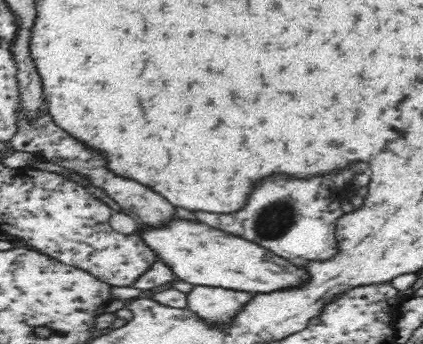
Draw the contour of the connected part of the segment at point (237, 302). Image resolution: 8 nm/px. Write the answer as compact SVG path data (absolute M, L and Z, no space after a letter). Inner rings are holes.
M194 286L187 293L189 310L195 312L207 324L231 324L231 320L243 310L253 294L233 292L223 288Z

